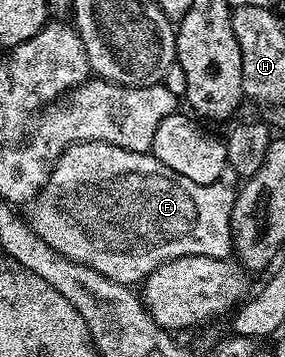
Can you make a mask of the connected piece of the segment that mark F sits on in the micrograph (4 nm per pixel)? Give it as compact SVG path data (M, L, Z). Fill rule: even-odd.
M81 140L70 144L68 149L58 158L54 166L52 176L46 182L46 186L38 193L36 199L27 205L26 219L34 234L42 238L47 246L52 247L66 259L90 267L106 278L114 282L129 286L136 286L143 282L158 266L170 262L174 258L186 258L187 256L205 256L206 258L228 258L233 255L232 247L232 211L236 201L236 192L228 189L224 182L215 184L199 184L190 182L190 178L182 178L182 174L174 174L170 166L166 166L163 160L154 158L148 152L135 152L134 150L122 150L122 146L110 146L106 142L94 142L93 140Z

